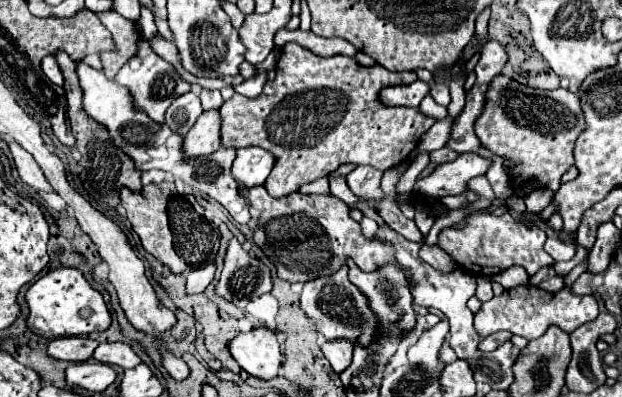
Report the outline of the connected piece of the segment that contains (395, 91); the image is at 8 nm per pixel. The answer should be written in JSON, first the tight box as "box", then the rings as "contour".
{"box":[382,84,428,106],"contour":[[[410,84],[410,86],[392,86],[382,90],[382,100],[390,106],[418,106],[428,94],[428,84]]]}

